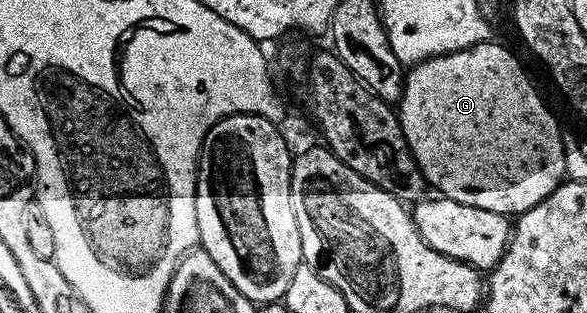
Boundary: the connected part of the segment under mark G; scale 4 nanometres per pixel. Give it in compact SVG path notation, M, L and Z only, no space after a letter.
M496 41L477 43L470 49L411 65L396 113L416 164L441 197L472 208L517 216L540 204L566 178L564 134L558 131L558 122L542 103L537 88L526 79L525 68L514 59L512 51Z

